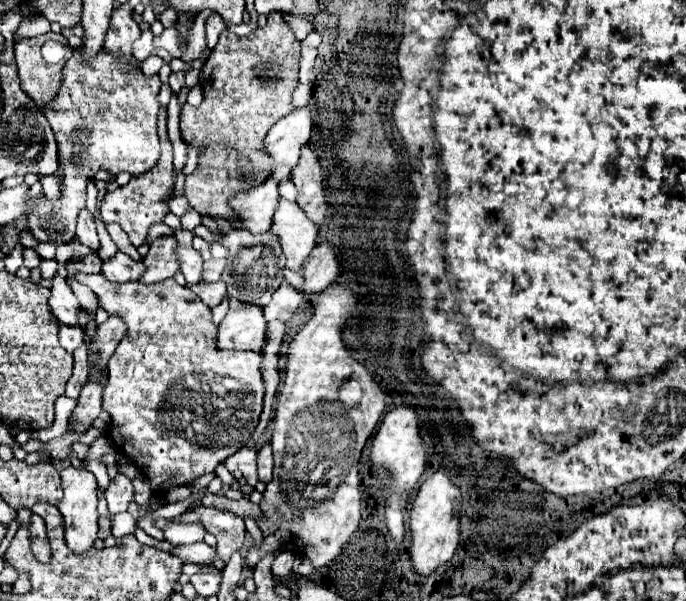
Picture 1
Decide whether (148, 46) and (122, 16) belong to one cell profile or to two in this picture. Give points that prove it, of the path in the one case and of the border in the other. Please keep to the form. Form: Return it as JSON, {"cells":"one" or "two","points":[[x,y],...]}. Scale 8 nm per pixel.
{"cells":"two","points":[[141,61],[134,58],[131,47],[141,36],[142,25]]}

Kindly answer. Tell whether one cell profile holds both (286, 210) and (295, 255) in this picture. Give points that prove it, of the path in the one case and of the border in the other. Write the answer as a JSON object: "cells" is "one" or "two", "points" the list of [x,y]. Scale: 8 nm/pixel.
{"cells":"one","points":[[295,233]]}

